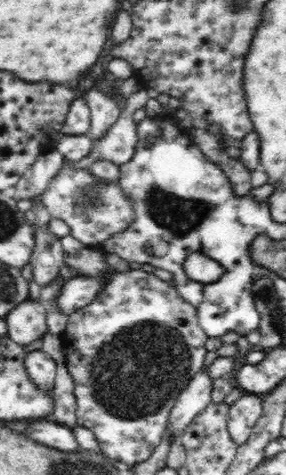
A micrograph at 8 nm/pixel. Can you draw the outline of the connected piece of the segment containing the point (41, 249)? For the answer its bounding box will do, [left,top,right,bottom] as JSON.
[30,227,64,288]

